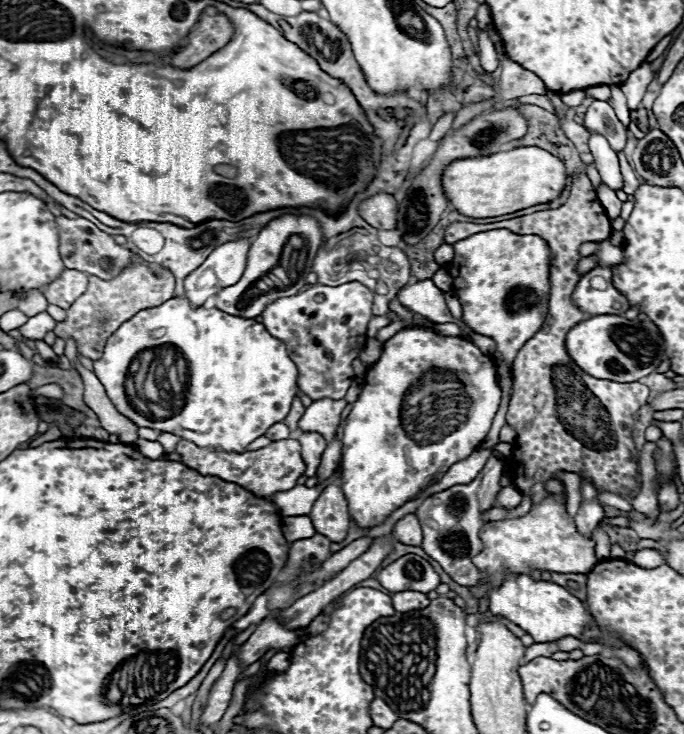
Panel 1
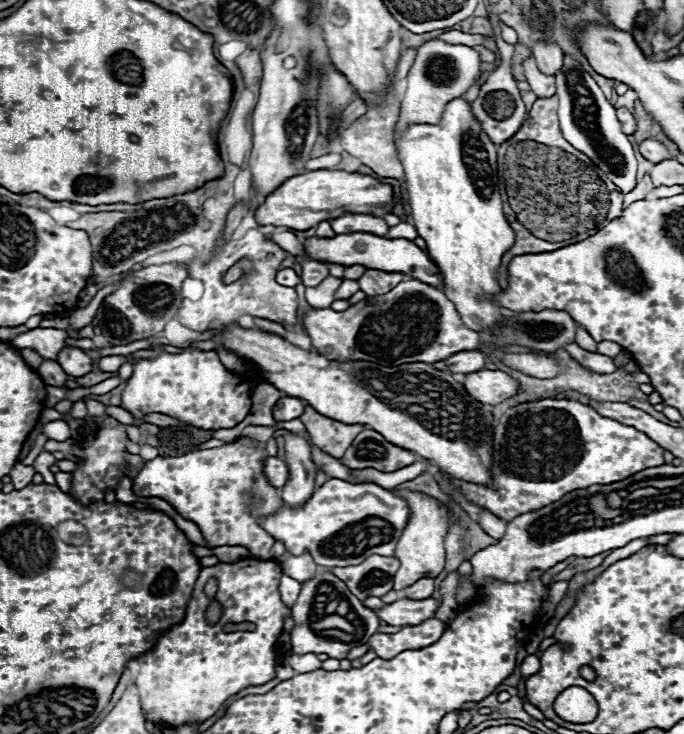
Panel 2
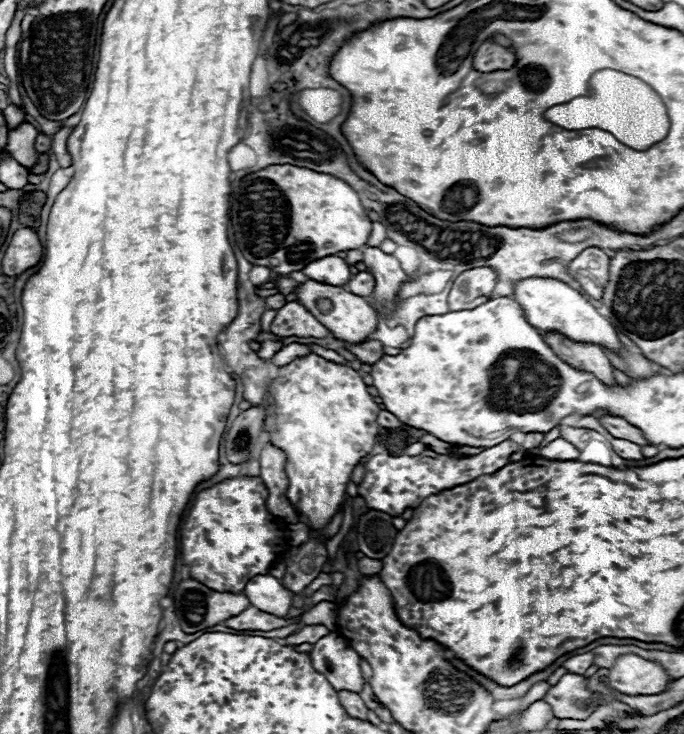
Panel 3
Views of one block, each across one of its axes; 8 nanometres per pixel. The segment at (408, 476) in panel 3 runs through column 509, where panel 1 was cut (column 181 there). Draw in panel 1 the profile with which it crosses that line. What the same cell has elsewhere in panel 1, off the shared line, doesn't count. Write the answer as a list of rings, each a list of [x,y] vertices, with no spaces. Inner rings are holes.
[[[180,440],[176,444],[176,454],[180,454],[180,462],[186,464],[188,468],[200,472],[200,474],[210,474],[210,476],[218,476],[226,482],[234,482],[246,490],[250,490],[252,494],[272,500],[272,496],[276,494],[276,482],[280,478],[284,478],[286,474],[290,474],[292,470],[300,470],[304,472],[304,462],[300,458],[300,442],[298,440],[274,440],[268,446],[260,448],[260,450],[252,450],[252,452],[244,452],[244,454],[228,454],[228,452],[218,452],[218,450],[210,450],[210,448],[200,448],[192,442]]]

